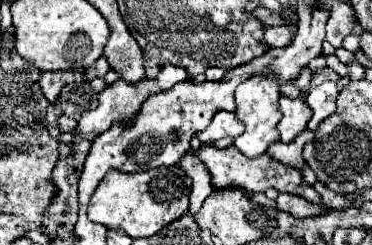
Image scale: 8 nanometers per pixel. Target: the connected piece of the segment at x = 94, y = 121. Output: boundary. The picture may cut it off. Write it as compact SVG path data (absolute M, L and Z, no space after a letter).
M163 65L157 79L143 79L143 81L139 81L137 85L129 85L129 83L117 79L113 85L105 87L105 91L99 93L99 105L97 105L93 111L85 111L85 113L81 115L79 125L77 125L77 129L73 131L75 141L71 143L71 147L79 145L81 135L87 135L87 133L99 135L99 133L103 133L105 129L109 129L113 123L129 125L129 123L135 119L135 115L141 111L141 105L145 103L145 99L147 99L149 95L159 93L159 91L167 91L167 89L171 89L173 85L177 85L177 83L181 83L181 81L185 81L185 79L187 79L185 69L181 69L181 67L177 67L177 65Z

